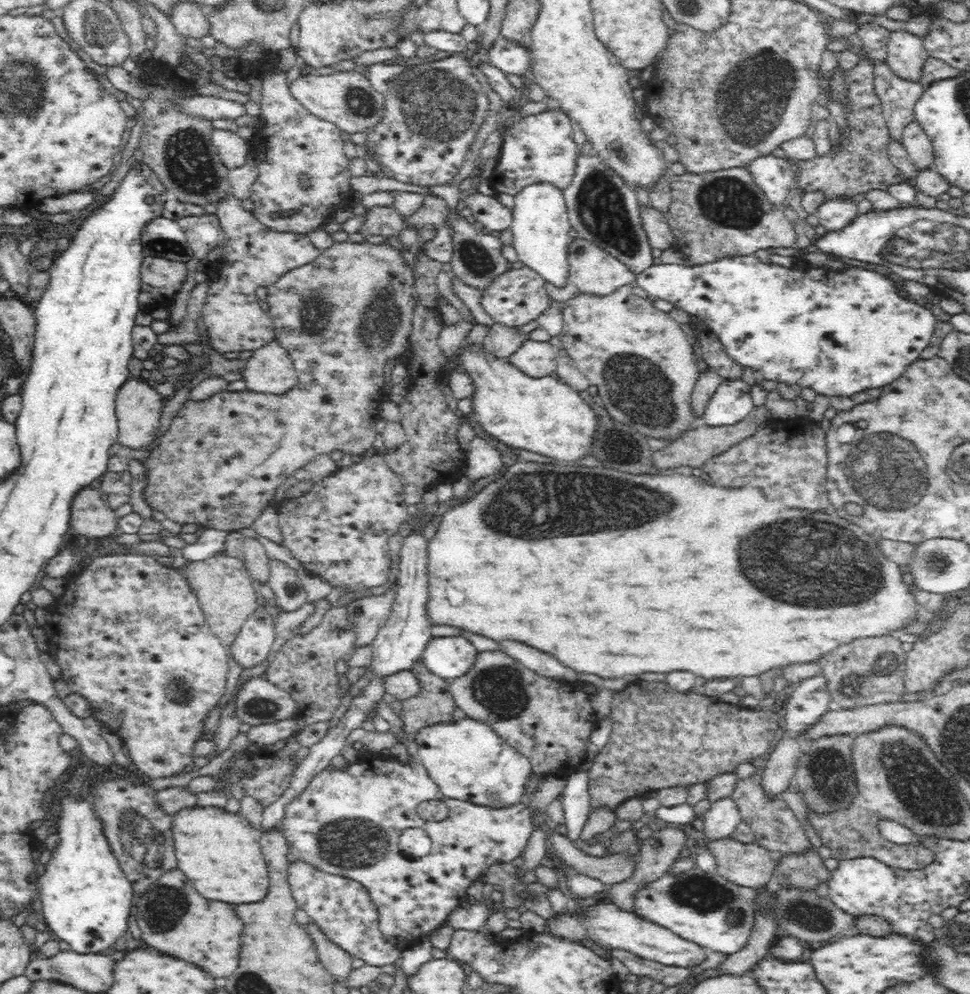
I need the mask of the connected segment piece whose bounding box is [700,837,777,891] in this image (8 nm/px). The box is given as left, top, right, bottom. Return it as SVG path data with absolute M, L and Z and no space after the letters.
M731 837L715 841L700 838L700 841L705 841L709 849L714 853L717 862L717 874L726 877L730 882L741 887L746 887L747 889L758 891L766 882L773 880L773 871L777 866L776 852L773 853L757 843L744 844Z

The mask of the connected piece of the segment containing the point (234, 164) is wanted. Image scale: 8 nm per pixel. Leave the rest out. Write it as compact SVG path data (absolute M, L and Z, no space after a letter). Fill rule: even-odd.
M214 129L211 140L222 165L228 170L240 168L251 160L247 140L243 140L234 132Z

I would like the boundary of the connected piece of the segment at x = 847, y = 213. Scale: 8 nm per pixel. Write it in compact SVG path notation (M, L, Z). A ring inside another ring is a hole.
M838 197L825 200L816 212L819 224L826 230L836 230L848 226L856 216L856 202L852 198Z

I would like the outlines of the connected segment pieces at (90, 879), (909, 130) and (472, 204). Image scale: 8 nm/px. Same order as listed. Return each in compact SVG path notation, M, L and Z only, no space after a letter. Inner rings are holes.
M64 795L59 808L61 813L56 821L59 841L52 850L50 866L45 865L38 876L44 921L58 942L64 940L70 944L70 951L78 955L102 955L128 932L128 916L136 894L110 850L88 798Z
M913 121L904 128L902 145L918 168L922 170L933 167L935 155L932 138L928 136L920 123Z
M473 190L463 195L462 205L467 205L477 225L485 232L502 232L511 228L513 211L503 205L496 195L483 195Z

